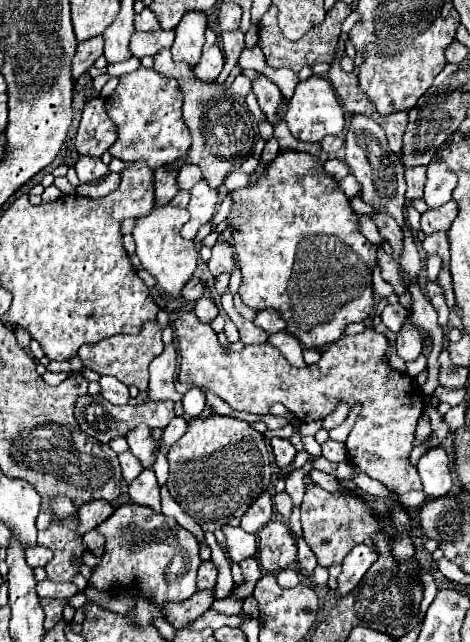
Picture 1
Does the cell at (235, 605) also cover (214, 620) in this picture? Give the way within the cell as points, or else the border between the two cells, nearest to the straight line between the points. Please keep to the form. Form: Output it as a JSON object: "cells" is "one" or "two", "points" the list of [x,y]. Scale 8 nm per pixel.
{"cells":"two","points":[[210,609],[215,610],[216,612],[220,612],[221,614],[225,614],[226,616],[233,616],[243,611]]}

